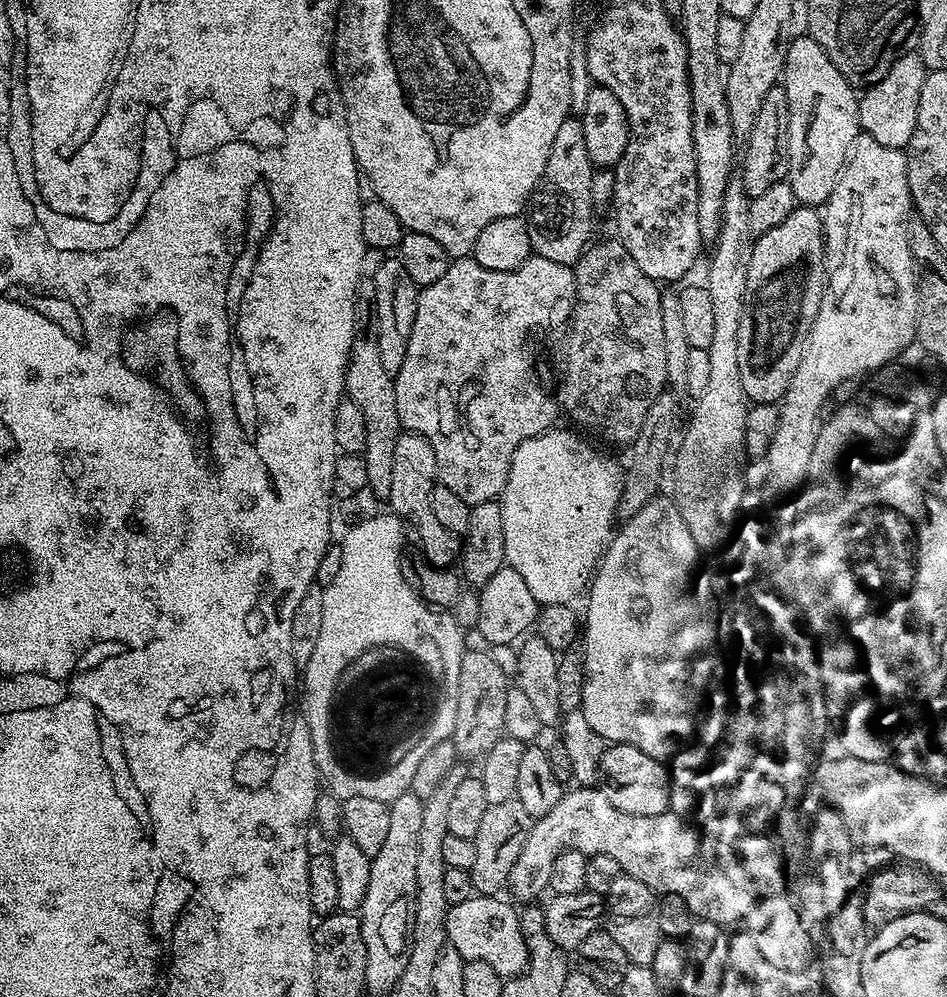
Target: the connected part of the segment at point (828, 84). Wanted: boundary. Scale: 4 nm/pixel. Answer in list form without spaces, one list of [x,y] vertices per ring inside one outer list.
[[[801,34],[788,46],[784,59],[782,83],[786,90],[790,122],[788,123],[788,174],[787,181],[794,190],[797,201],[804,206],[823,206],[828,203],[834,186],[840,181],[840,171],[848,161],[848,152],[852,148],[854,138],[862,131],[860,126],[860,102],[858,92],[848,79],[830,62],[826,50],[818,46],[812,37]]]

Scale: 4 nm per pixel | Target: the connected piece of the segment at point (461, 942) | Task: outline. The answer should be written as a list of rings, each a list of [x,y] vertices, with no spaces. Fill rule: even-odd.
[[[474,894],[470,898],[466,898],[466,902],[451,905],[444,919],[446,934],[450,938],[450,942],[454,942],[454,950],[458,950],[458,954],[463,960],[487,962],[499,976],[505,978],[521,976],[528,969],[528,951],[526,950],[526,942],[520,925],[520,914],[515,907],[511,908],[513,905],[507,899],[505,899],[506,901],[500,899],[499,895],[482,896]]]

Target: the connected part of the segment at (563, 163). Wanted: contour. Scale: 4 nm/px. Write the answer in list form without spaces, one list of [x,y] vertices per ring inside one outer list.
[[[569,118],[562,122],[558,135],[554,137],[550,158],[546,158],[546,170],[528,199],[526,219],[530,246],[535,255],[572,266],[589,247],[593,239],[594,207],[590,194],[593,169],[590,156],[586,154],[586,141],[582,139],[582,122],[578,118]]]

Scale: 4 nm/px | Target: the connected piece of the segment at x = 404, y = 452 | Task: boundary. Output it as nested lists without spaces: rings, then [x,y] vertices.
[[[403,431],[394,444],[393,473],[390,474],[390,494],[386,502],[401,520],[424,532],[424,540],[428,544],[444,544],[450,540],[449,532],[442,526],[442,522],[438,522],[438,518],[434,518],[430,510],[430,498],[437,476],[434,450],[428,440],[414,432]]]

